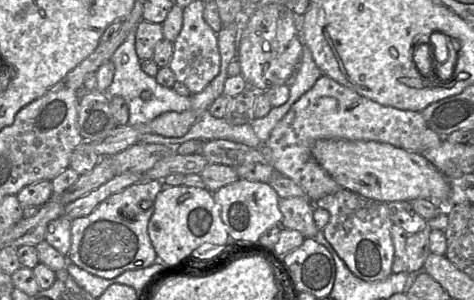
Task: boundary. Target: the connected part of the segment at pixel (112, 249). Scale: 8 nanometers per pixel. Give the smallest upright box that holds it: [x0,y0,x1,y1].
[68,180,163,279]

